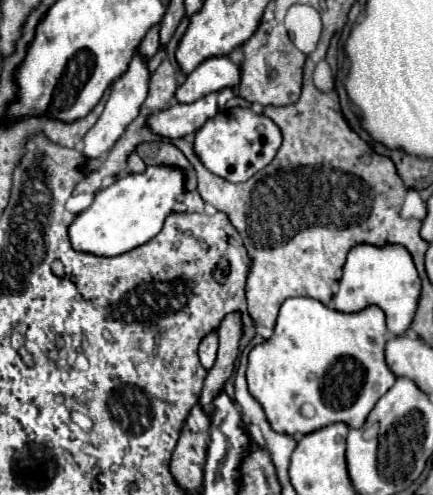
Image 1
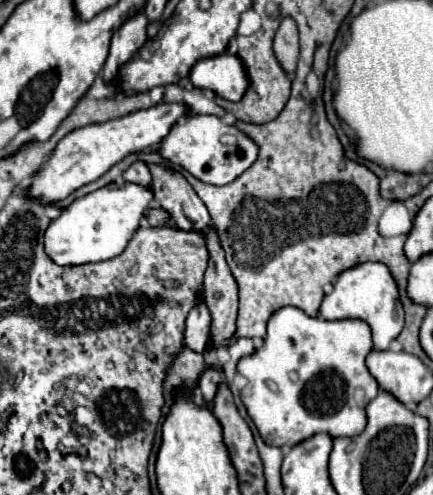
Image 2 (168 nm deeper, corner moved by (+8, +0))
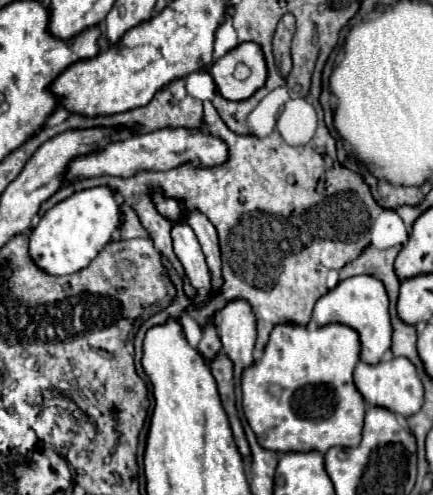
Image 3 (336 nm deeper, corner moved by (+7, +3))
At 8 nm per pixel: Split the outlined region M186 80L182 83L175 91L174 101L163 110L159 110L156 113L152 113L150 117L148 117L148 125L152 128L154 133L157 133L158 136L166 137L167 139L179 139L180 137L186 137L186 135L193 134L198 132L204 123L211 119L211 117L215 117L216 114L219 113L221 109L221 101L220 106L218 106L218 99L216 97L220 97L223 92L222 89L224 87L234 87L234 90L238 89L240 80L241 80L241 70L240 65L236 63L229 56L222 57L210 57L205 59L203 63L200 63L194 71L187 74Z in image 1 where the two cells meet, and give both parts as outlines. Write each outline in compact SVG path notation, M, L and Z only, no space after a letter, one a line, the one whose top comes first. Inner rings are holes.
M229 56L205 59L187 75L173 97L179 104L194 103L208 93L222 93L224 87L236 90L241 80L240 65Z
M219 92L208 93L208 95L200 97L200 99L197 99L194 103L187 104L179 104L173 101L168 107L165 107L165 109L152 113L152 115L148 117L148 125L154 133L157 133L158 136L160 135L163 138L166 137L167 139L174 140L180 137L186 137L186 135L198 132L198 129L204 126L204 123L206 123L208 119L215 117L216 114L219 113L221 101L220 106L218 106L218 99L216 99L216 97L220 97L220 95L221 93Z

